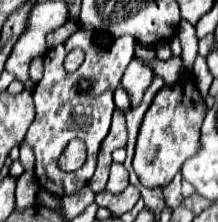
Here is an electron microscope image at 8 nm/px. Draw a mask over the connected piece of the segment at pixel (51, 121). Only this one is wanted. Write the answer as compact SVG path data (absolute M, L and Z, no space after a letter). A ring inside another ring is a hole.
M81 25L81 29L73 33L65 45L59 45L45 53L45 73L43 73L43 79L33 89L37 115L29 125L23 141L33 149L35 175L41 189L57 197L67 197L77 193L81 187L85 187L87 181L91 179L97 165L97 153L99 153L101 141L107 137L111 127L111 115L115 109L113 89L121 83L123 71L133 61L133 43L135 39L131 35L123 35L123 37L117 37L117 41L113 41L113 45L105 53L97 51L93 45L93 29ZM75 47L81 47L85 51L85 61L77 71L67 73L63 67L63 59ZM115 53L121 53L121 57L117 57ZM71 139L85 141L87 161L79 171L67 173L67 171L61 171L59 157Z

